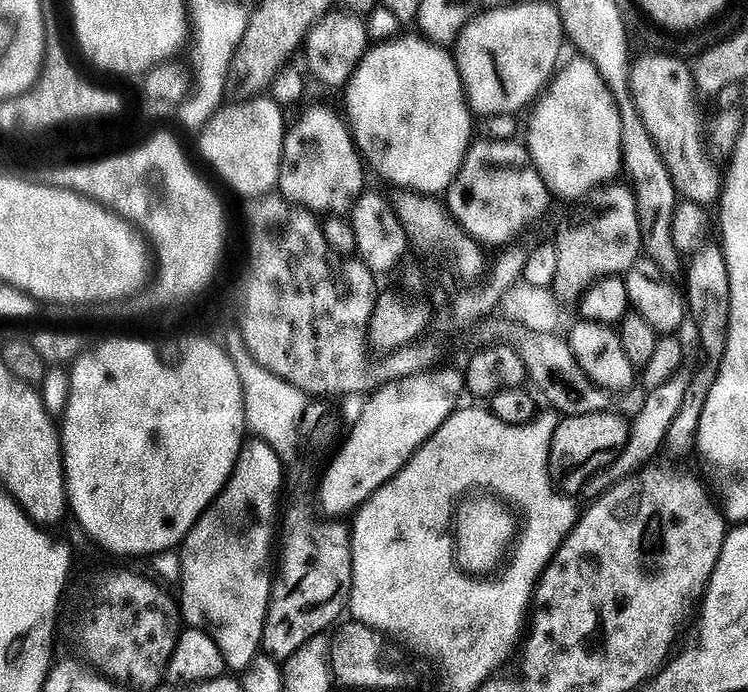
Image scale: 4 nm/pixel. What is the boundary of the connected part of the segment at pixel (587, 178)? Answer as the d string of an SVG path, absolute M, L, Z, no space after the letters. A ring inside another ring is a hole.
M585 58L577 59L570 61L568 65L565 63L555 73L543 95L535 101L531 109L532 117L528 120L528 140L526 139L532 164L544 179L549 193L553 197L565 196L568 200L580 200L588 195L591 197L597 190L611 185L619 177L616 175L620 170L622 172L622 122L615 99L591 61Z

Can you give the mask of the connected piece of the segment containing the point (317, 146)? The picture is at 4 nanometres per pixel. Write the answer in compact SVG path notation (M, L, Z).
M312 108L300 116L296 125L287 129L284 138L279 195L291 204L299 204L317 214L348 214L356 199L366 191L366 165L356 148L356 141L345 117L328 108Z

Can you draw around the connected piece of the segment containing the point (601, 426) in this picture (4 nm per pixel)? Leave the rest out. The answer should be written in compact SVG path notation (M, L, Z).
M612 412L566 416L557 423L556 433L550 446L548 476L553 485L569 498L579 497L584 483L599 474L616 460L616 452L628 448L629 423Z

